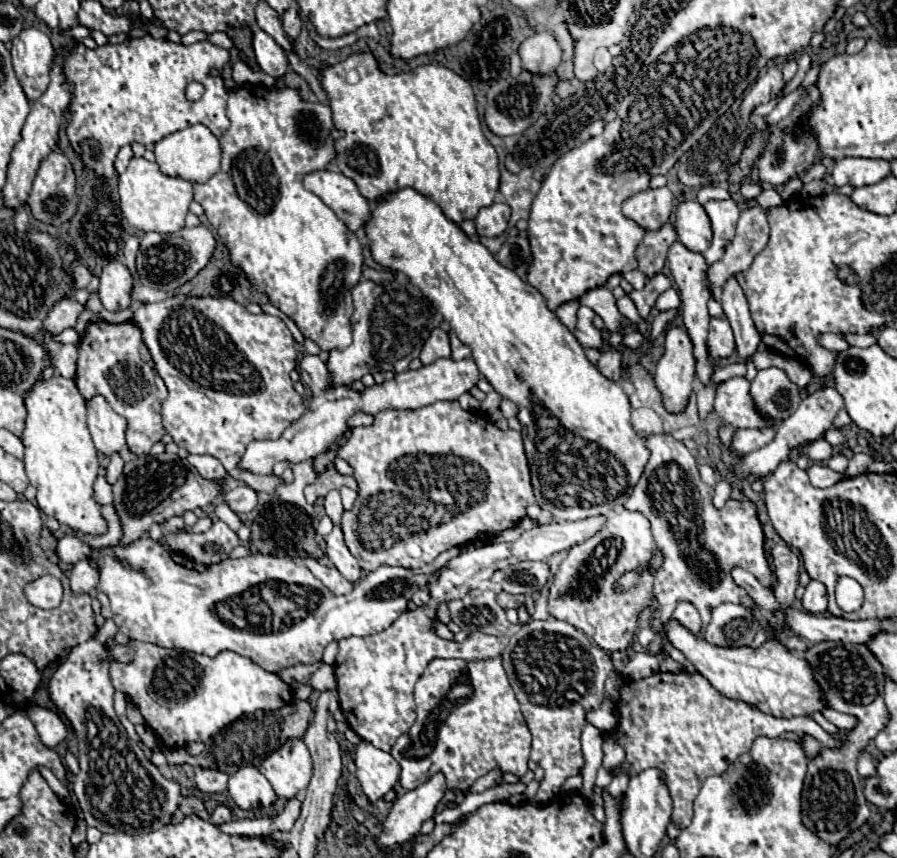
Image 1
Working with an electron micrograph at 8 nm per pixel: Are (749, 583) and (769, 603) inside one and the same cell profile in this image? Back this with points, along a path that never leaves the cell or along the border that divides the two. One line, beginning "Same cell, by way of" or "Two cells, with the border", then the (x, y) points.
Same cell, by way of (758, 592)

